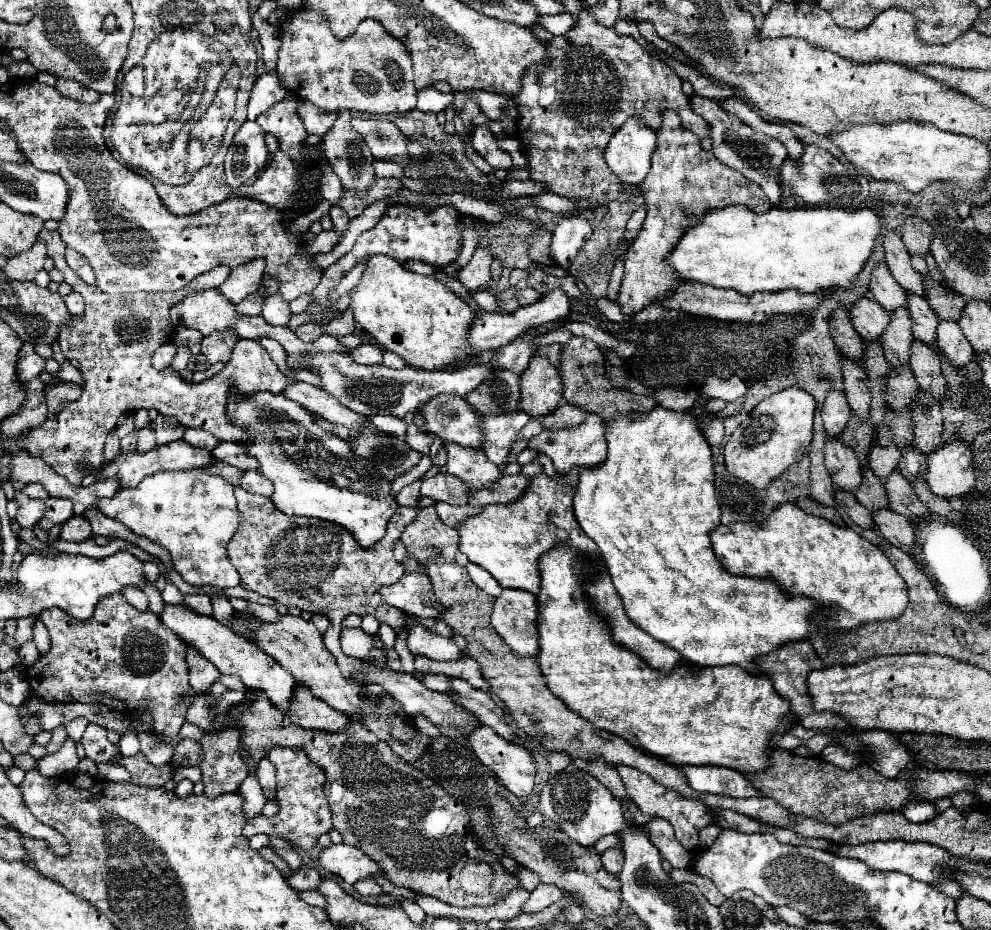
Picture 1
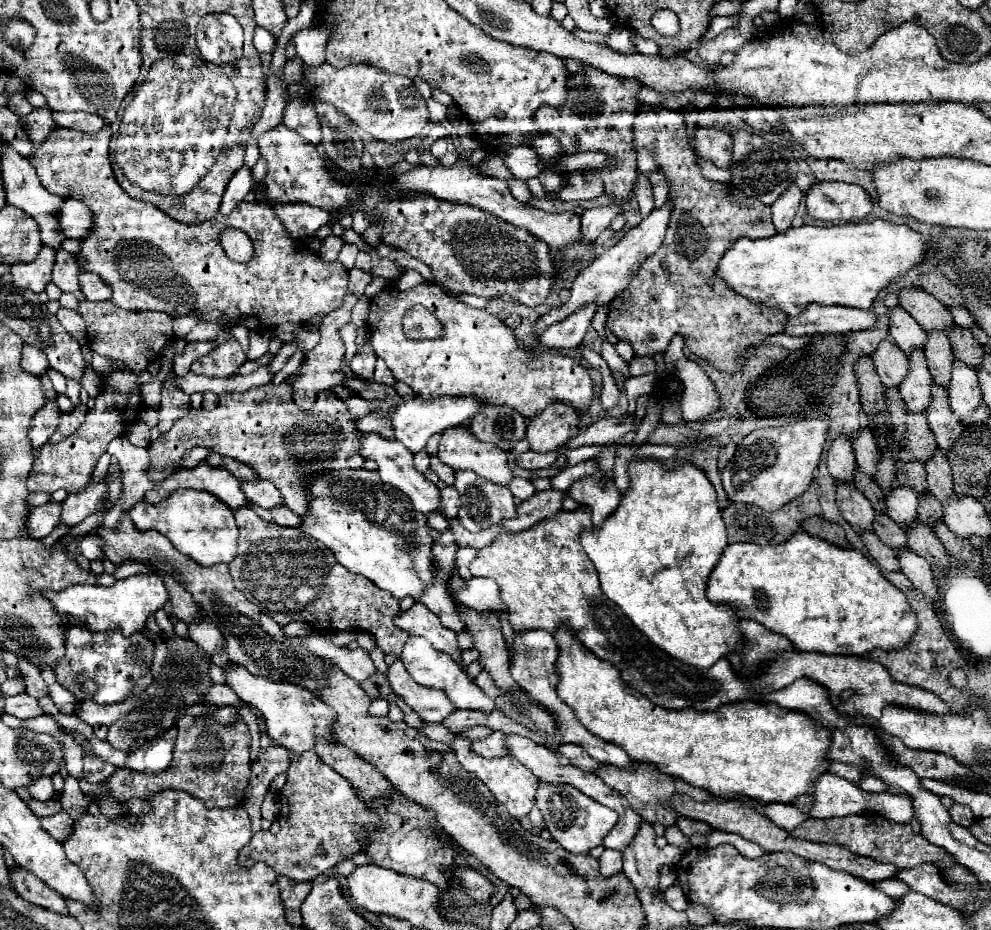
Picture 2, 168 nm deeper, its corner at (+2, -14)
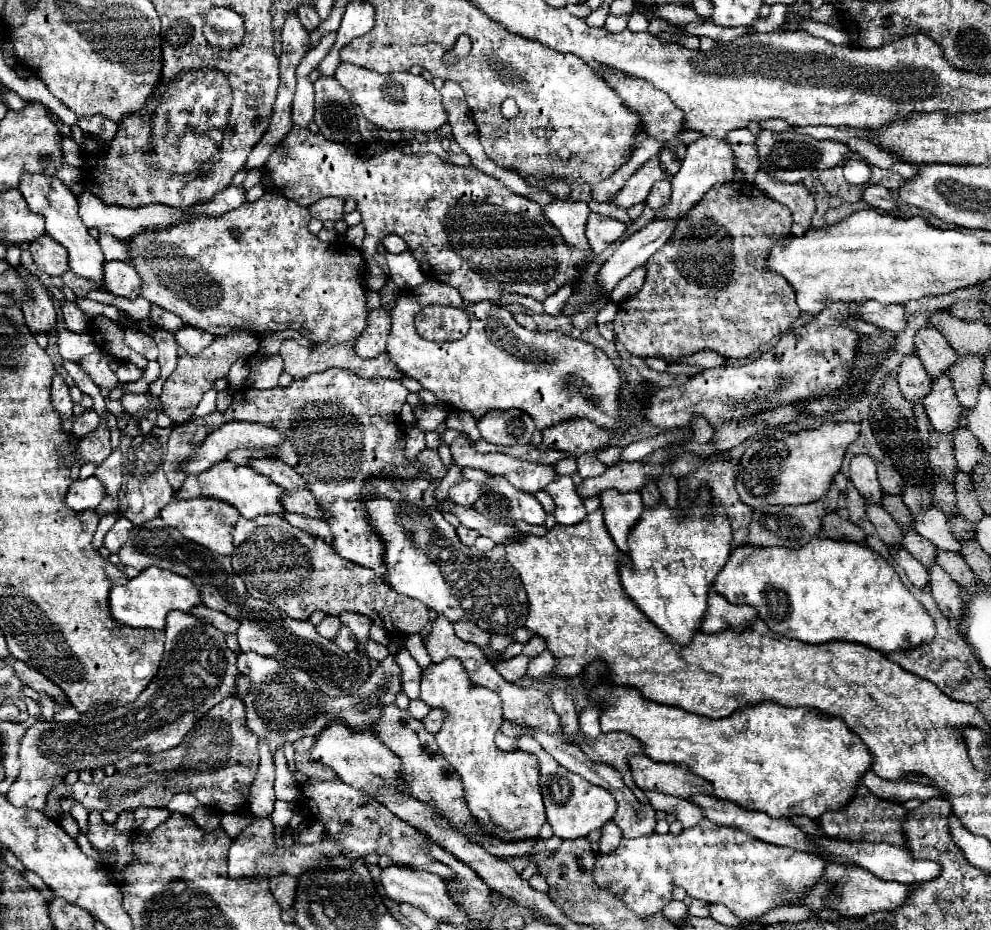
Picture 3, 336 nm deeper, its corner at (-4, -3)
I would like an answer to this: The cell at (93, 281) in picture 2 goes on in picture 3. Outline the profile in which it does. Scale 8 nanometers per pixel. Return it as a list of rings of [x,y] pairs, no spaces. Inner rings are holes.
[[[106,261],[104,263],[104,285],[110,293],[120,297],[138,297],[138,275],[130,263]]]

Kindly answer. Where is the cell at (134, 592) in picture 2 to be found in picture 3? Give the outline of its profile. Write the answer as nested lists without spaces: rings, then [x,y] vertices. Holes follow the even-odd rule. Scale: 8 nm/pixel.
[[[148,567],[148,569],[140,571],[140,575],[130,579],[128,583],[112,585],[108,603],[110,603],[110,617],[114,621],[118,621],[120,625],[164,629],[168,611],[178,609],[178,611],[188,613],[194,605],[200,603],[200,597],[198,597],[198,589],[194,589],[194,583],[190,579],[170,573],[168,569]]]

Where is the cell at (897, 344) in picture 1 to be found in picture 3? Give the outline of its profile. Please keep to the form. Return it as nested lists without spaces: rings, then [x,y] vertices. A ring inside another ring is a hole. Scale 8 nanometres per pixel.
[[[946,375],[932,379],[930,391],[924,395],[922,405],[930,417],[932,427],[940,433],[950,433],[954,425],[962,425],[964,407],[954,397],[952,381]]]

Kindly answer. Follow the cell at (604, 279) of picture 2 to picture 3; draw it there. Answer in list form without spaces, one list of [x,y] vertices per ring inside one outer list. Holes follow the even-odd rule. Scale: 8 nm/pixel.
[[[700,137],[698,141],[690,143],[680,171],[670,179],[672,195],[670,195],[668,203],[656,211],[656,219],[674,221],[682,213],[686,213],[690,209],[690,205],[694,205],[712,185],[732,181],[732,171],[734,171],[734,159],[732,159],[732,149],[726,141],[714,139],[714,137]]]

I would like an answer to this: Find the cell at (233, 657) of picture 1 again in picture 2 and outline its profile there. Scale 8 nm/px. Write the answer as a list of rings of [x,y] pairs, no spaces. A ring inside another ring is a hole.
[[[230,666],[224,668],[224,672],[228,678],[228,686],[238,694],[238,698],[256,706],[266,716],[268,736],[280,746],[296,754],[302,754],[306,750],[314,750],[316,738],[328,738],[336,742],[336,738],[332,736],[332,720],[336,720],[336,714],[316,694],[294,684],[282,684],[282,682],[272,682],[268,678],[252,676],[242,666]]]

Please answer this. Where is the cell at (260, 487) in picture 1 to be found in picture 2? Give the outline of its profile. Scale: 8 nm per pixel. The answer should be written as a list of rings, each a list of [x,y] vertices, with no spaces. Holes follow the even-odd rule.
[[[248,504],[262,520],[266,520],[266,522],[274,522],[274,524],[280,524],[280,526],[292,526],[292,528],[300,528],[298,524],[300,524],[300,518],[296,516],[296,514],[292,514],[290,512],[290,508],[286,508],[286,506],[280,506],[280,508],[272,508],[272,510],[264,510],[264,508],[260,508],[260,506],[256,506],[256,504]]]

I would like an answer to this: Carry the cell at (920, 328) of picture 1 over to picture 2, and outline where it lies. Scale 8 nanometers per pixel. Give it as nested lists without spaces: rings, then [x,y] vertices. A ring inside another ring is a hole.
[[[930,332],[924,354],[936,384],[940,384],[942,388],[948,388],[952,378],[952,360],[956,360],[952,354],[952,344],[948,336],[944,332]]]

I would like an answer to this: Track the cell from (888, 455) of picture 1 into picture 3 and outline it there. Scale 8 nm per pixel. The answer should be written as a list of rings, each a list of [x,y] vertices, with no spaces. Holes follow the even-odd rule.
[[[934,505],[922,509],[920,513],[914,515],[914,529],[930,539],[936,547],[946,549],[946,551],[960,551],[958,541],[952,537],[948,529],[948,517]]]

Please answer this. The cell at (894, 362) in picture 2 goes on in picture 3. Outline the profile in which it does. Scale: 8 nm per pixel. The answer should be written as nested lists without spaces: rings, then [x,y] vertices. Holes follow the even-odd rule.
[[[906,355],[900,363],[896,381],[900,385],[902,395],[914,403],[914,401],[922,401],[924,393],[930,389],[930,377],[926,375],[922,363],[918,361],[916,355]]]

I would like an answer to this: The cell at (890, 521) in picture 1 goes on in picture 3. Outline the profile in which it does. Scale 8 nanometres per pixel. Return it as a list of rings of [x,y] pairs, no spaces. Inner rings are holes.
[[[932,563],[928,569],[930,575],[930,589],[932,589],[932,597],[936,599],[938,607],[952,619],[958,619],[962,615],[964,609],[964,599],[960,593],[960,587],[956,581],[950,579],[950,575],[940,569],[938,563]]]

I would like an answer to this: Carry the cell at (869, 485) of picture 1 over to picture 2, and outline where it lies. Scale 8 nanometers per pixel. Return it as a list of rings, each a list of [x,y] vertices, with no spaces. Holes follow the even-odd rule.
[[[876,514],[874,520],[874,534],[892,550],[900,550],[900,548],[908,548],[908,538],[906,538],[906,530],[900,528],[896,522],[892,522],[886,514]]]

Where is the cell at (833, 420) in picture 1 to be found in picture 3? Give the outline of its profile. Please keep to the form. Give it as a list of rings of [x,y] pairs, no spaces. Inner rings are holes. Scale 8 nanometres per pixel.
[[[852,455],[848,471],[850,471],[848,477],[860,491],[860,495],[870,499],[870,503],[880,503],[882,487],[876,475],[876,461],[870,455]]]

